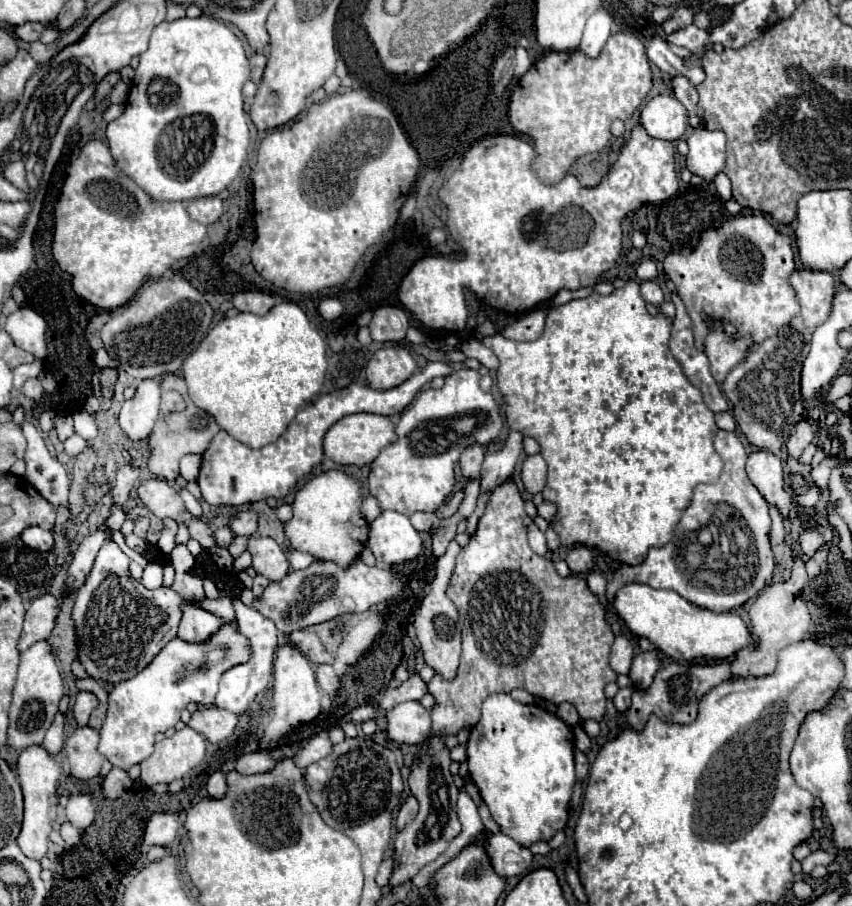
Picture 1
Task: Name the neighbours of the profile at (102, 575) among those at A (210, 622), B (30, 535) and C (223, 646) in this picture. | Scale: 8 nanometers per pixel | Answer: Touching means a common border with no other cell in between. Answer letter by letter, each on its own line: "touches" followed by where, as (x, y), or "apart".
A: touches (180, 617)
B: apart
C: touches (146, 664)

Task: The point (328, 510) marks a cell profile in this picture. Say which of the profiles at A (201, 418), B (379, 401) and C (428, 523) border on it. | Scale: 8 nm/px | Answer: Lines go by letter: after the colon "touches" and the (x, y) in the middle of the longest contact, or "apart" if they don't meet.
A: apart
B: touches (302, 482)
C: apart

